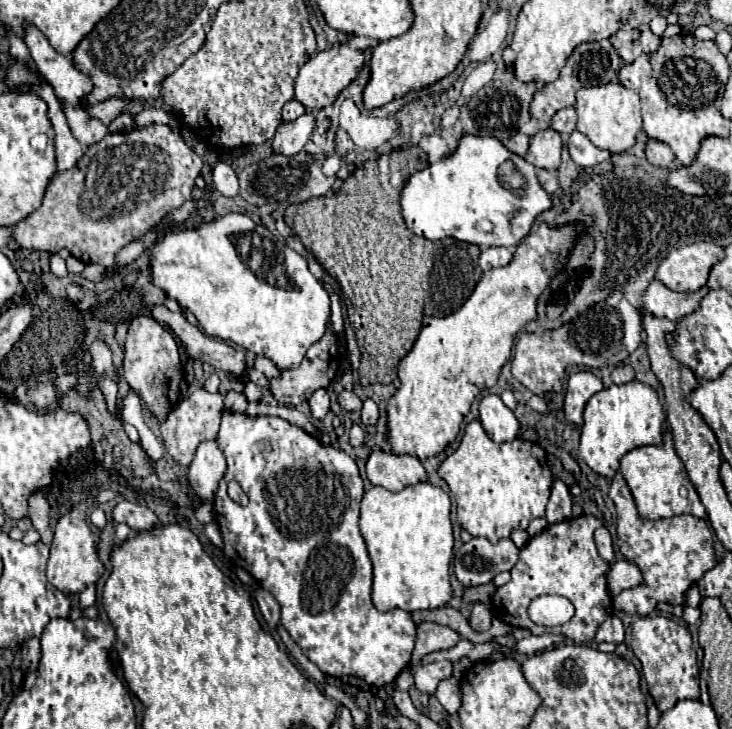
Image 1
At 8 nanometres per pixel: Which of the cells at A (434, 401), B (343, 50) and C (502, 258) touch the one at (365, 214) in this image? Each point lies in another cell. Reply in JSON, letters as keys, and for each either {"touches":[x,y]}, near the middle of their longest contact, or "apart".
{"A":{"touches":[435,316]},"B":"apart","C":{"touches":[478,261]}}

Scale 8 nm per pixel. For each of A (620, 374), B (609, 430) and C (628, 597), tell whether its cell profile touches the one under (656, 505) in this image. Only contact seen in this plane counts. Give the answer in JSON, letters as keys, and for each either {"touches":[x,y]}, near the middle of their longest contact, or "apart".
{"A":"apart","B":{"touches":[643,445]},"C":{"touches":[656,518]}}

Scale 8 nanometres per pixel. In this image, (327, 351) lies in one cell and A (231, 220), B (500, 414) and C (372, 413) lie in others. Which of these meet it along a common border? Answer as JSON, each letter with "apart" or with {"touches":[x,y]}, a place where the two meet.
{"A":{"touches":[307,351]},"B":"apart","C":"apart"}

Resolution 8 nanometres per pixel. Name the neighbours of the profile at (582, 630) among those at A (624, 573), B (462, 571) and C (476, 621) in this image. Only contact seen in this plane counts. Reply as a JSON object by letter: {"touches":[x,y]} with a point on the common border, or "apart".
{"A":{"touches":[607,583]},"B":{"touches":[517,560]},"C":{"touches":[491,611]}}

